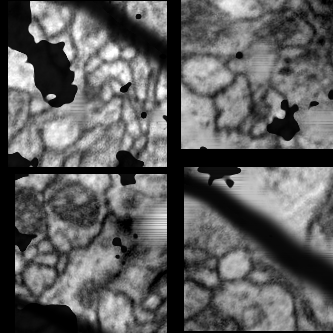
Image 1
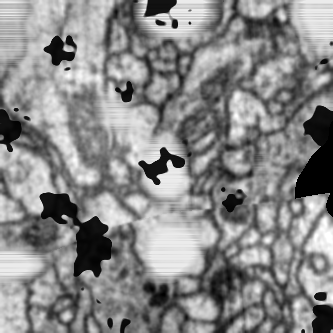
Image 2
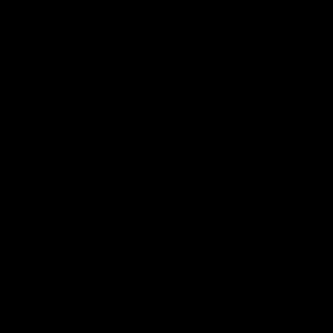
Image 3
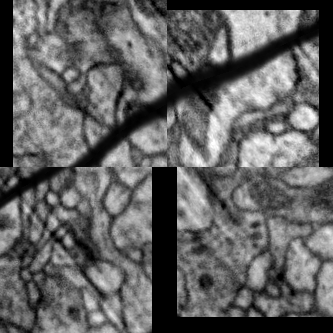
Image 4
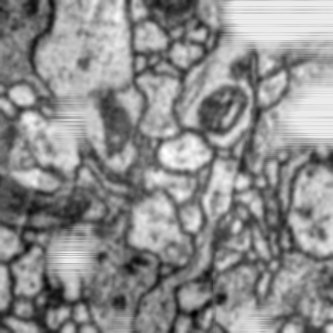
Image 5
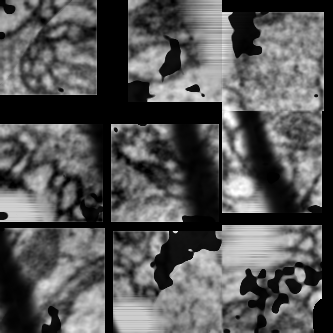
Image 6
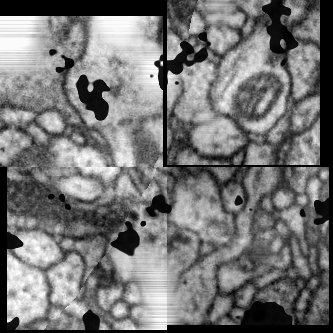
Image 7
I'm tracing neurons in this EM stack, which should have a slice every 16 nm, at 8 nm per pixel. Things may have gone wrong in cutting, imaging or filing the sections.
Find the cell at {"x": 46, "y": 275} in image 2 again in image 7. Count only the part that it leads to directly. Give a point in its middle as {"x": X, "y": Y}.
{"x": 66, "y": 279}

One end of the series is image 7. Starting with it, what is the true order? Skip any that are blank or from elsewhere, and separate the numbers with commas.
7, 5, 4, 1, 6, 2

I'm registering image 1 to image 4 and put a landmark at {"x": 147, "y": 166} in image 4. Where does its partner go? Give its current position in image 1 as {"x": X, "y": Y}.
{"x": 63, "y": 14}

